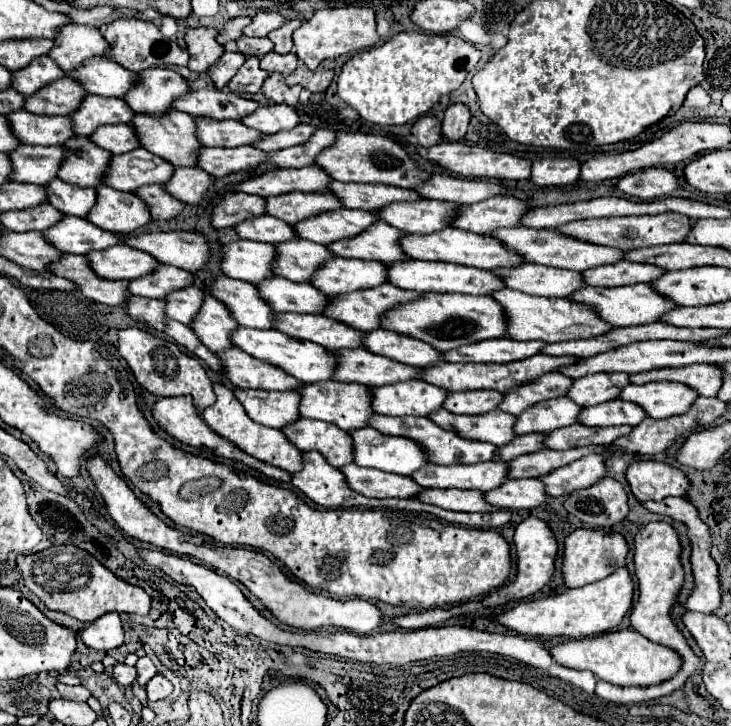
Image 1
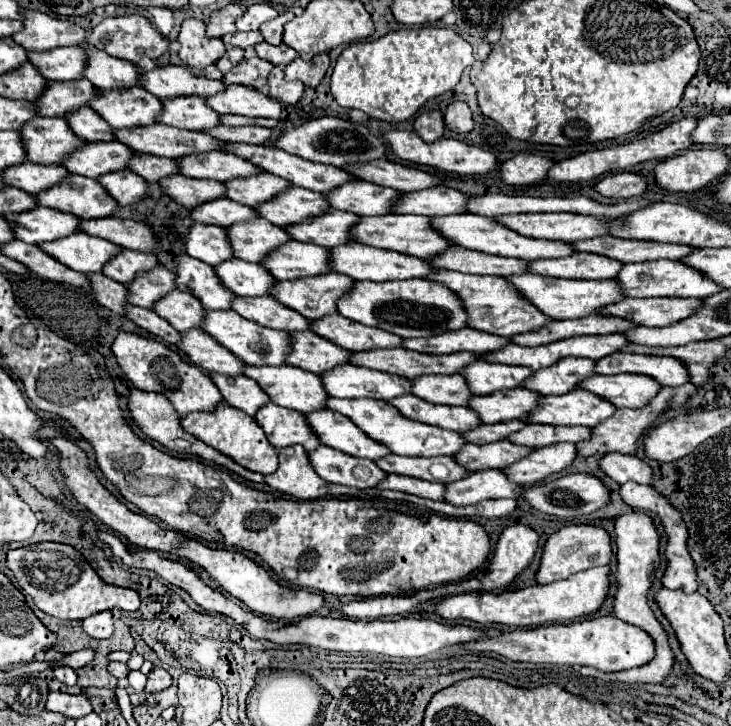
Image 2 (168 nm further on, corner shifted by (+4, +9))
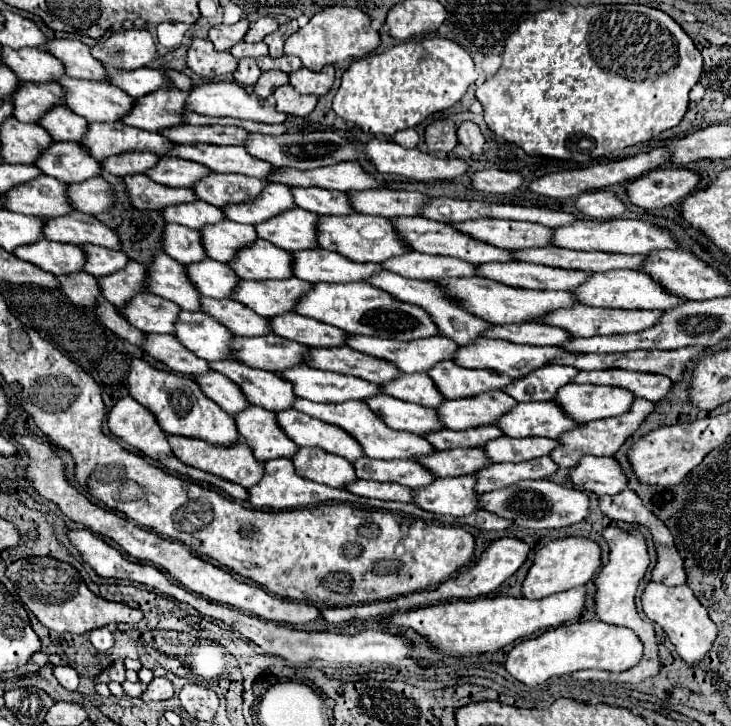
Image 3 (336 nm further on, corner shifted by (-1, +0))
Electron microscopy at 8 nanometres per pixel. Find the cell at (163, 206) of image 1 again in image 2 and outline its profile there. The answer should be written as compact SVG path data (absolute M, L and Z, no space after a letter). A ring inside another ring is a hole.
M118 170L110 174L102 174L98 182L104 186L104 190L120 204L128 206L134 202L140 202L146 198L146 182L142 176L130 172L130 170Z

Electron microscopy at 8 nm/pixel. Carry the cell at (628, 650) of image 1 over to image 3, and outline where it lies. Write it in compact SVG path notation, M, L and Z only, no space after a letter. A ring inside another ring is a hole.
M577 621L567 623L555 629L541 633L539 637L519 641L505 657L505 669L527 687L535 687L549 677L575 673L581 669L603 669L611 673L621 673L635 663L639 663L643 655L643 643L631 629L623 629L617 625L609 625L603 621Z

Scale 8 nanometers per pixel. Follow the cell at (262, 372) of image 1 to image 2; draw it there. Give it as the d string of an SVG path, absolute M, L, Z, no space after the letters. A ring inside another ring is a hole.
M192 328L186 332L180 332L180 342L176 344L194 366L198 366L204 372L218 372L226 376L242 374L242 362L234 358L224 346L218 346L214 340L206 338L202 330Z

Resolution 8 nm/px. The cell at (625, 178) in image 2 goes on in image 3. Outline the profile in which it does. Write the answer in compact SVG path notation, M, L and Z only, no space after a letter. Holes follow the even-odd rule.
M605 189L583 193L575 201L575 207L593 219L615 219L627 209L625 203L613 191L605 191Z

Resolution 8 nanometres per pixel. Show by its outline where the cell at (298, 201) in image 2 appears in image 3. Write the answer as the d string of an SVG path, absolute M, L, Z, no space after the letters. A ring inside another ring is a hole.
M269 183L263 189L263 193L259 195L259 199L255 199L251 203L235 205L235 207L223 207L223 211L225 211L225 217L231 221L257 225L257 223L265 223L267 219L293 209L293 207L295 207L295 201L291 195L291 187L287 187L283 183Z

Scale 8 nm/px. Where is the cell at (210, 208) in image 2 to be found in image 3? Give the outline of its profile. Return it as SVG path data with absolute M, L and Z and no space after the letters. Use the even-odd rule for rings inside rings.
M193 201L187 205L173 205L163 211L165 221L179 223L191 229L203 229L205 225L215 225L225 221L225 213L219 207L211 207L211 203Z

